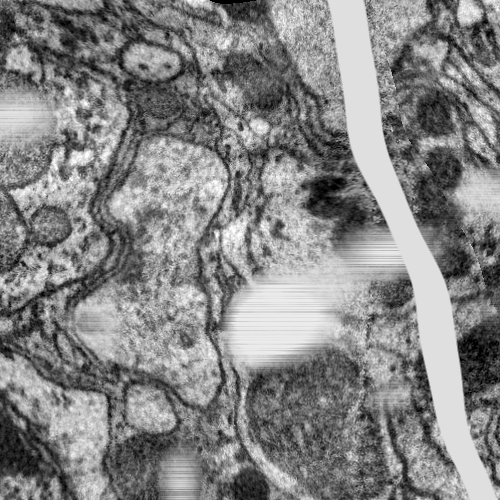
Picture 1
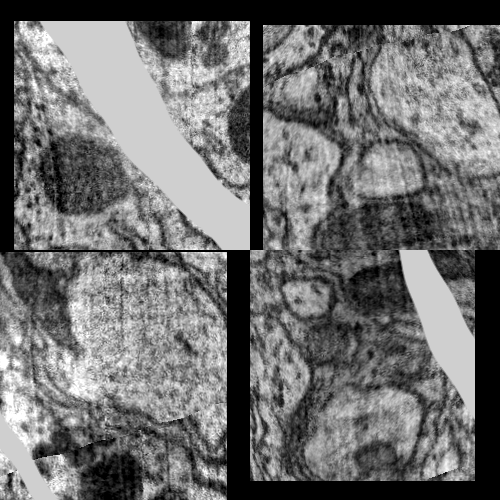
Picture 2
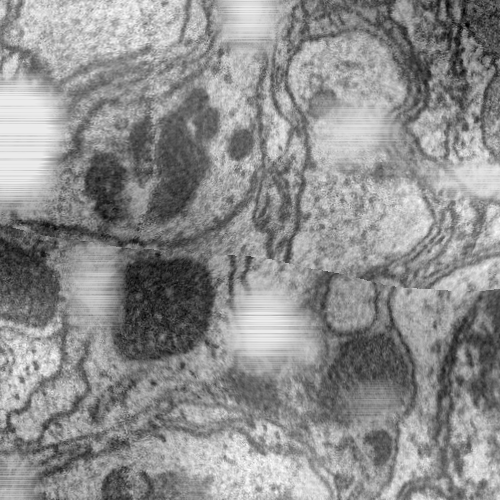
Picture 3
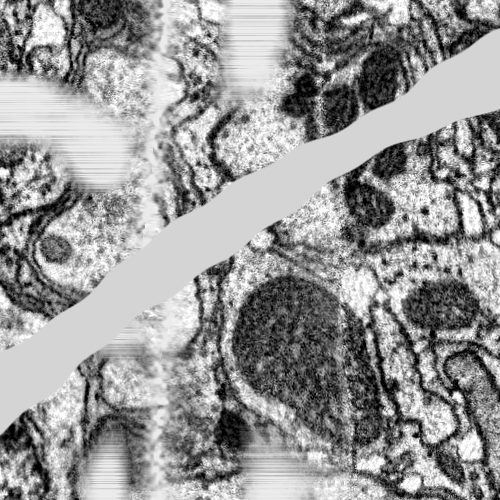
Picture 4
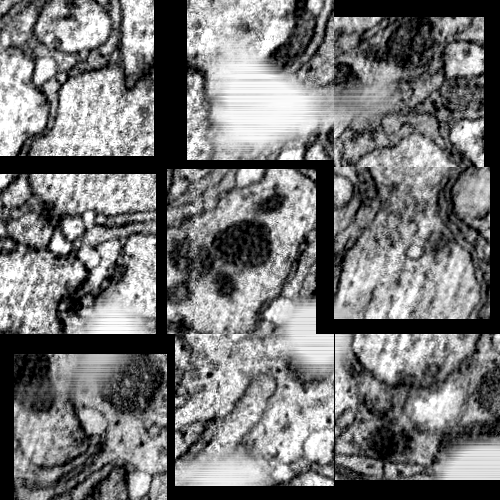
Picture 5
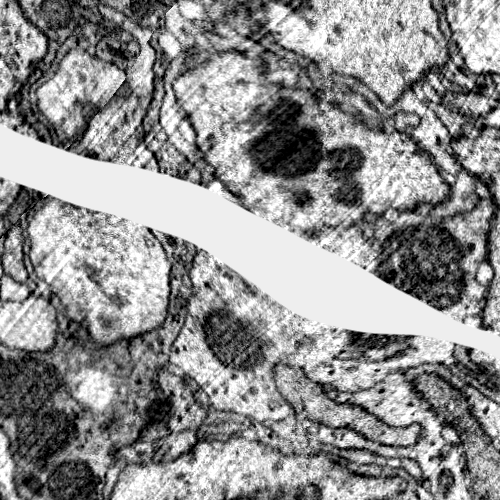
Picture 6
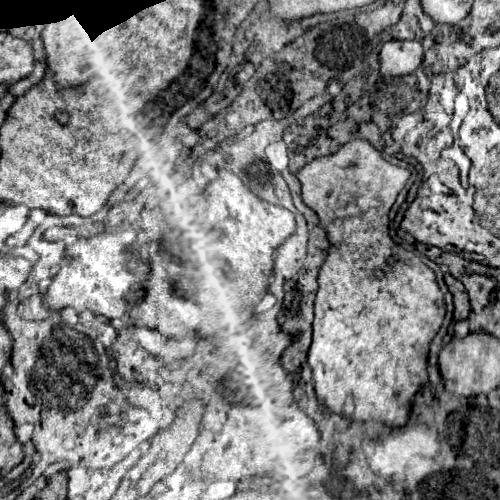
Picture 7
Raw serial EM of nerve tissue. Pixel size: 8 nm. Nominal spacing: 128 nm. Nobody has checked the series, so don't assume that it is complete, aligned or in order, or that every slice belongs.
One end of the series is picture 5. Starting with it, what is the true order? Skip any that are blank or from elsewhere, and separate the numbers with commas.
5, 7, 6, 2, 3, 1, 4

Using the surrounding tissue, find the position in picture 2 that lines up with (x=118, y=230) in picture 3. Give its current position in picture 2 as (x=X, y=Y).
(x=210, y=71)

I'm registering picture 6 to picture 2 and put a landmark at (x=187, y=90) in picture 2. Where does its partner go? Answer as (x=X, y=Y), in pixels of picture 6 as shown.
(x=316, y=223)

